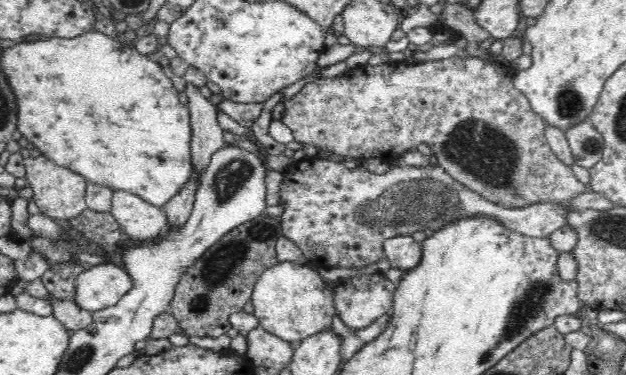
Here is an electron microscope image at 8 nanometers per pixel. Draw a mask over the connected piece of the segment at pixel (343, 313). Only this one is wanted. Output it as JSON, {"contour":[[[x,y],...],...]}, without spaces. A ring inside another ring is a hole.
{"contour":[[[359,273],[347,279],[339,279],[331,294],[337,317],[352,330],[367,327],[383,312],[392,312],[393,292],[397,282],[390,281],[386,275],[377,273]]]}

